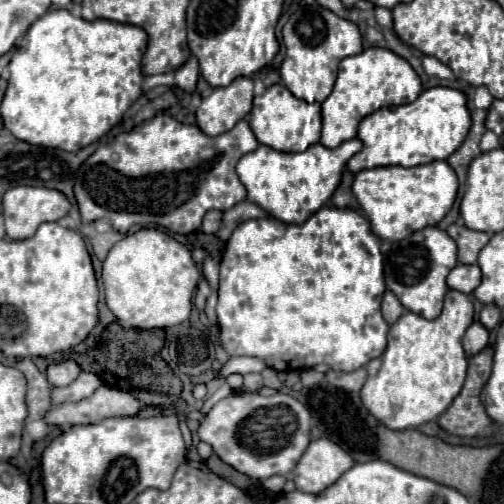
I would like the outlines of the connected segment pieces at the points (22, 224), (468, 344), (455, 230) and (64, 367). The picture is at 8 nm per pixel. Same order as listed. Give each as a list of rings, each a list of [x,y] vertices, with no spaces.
[[[11,187],[3,195],[3,217],[9,239],[29,239],[45,221],[59,221],[69,213],[69,201],[47,187]]]
[[[475,321],[475,323],[467,329],[467,333],[465,333],[465,337],[463,337],[463,349],[465,349],[465,355],[467,355],[467,357],[477,355],[479,351],[483,351],[483,349],[487,347],[487,341],[489,341],[487,329],[485,329],[481,323]]]
[[[449,225],[447,229],[447,235],[457,243],[459,247],[459,263],[475,263],[477,261],[477,255],[479,251],[485,247],[485,243],[489,241],[489,235],[487,233],[481,233],[481,231],[471,231],[463,225]]]
[[[69,359],[69,361],[63,361],[63,363],[57,363],[57,365],[51,365],[47,369],[47,379],[53,387],[65,387],[69,383],[73,383],[81,373],[81,367],[77,365],[77,361]]]

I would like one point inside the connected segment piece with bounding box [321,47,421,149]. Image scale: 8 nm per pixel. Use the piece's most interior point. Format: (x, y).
(376, 78)

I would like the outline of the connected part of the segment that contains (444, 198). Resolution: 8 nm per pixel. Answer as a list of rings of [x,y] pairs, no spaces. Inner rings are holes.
[[[431,161],[419,167],[375,167],[355,175],[353,195],[365,211],[371,231],[385,241],[401,241],[429,225],[437,225],[457,197],[457,175],[447,161]]]

